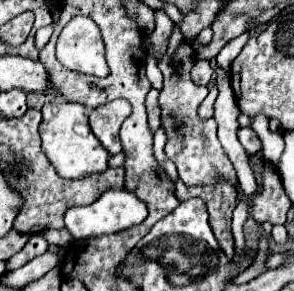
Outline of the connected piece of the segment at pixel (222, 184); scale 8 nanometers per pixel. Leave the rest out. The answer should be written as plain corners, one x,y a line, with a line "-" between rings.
223,177
217,179
215,185
203,187
187,187
183,183
175,183
175,197
201,197
207,205
209,225
213,235
217,237
219,247
227,253
229,261
235,257
233,235
231,235
231,213
237,205
237,189

